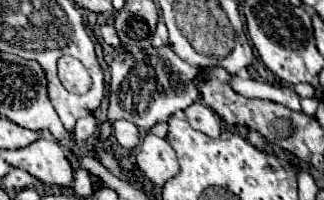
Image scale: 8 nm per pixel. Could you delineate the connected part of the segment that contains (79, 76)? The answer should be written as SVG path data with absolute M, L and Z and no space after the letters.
M72 56L60 58L58 76L60 76L60 82L64 84L64 88L74 94L86 94L90 90L90 84L92 84L90 74L82 66L82 62Z

